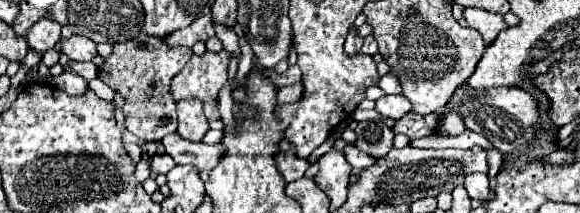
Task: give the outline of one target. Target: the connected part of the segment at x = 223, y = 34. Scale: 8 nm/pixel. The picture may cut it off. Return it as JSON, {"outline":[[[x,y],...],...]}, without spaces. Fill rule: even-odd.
{"outline":[[[215,26],[217,30],[217,38],[223,42],[223,48],[229,52],[231,58],[241,60],[241,50],[239,50],[239,38],[233,30],[229,30],[227,26]]]}

